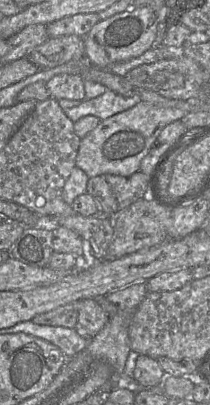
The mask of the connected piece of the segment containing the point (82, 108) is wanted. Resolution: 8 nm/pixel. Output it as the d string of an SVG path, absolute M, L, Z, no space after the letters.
M107 89L102 95L89 100L84 99L78 106L63 111L73 123L89 115L102 121L132 108L140 101L138 96L124 97Z

